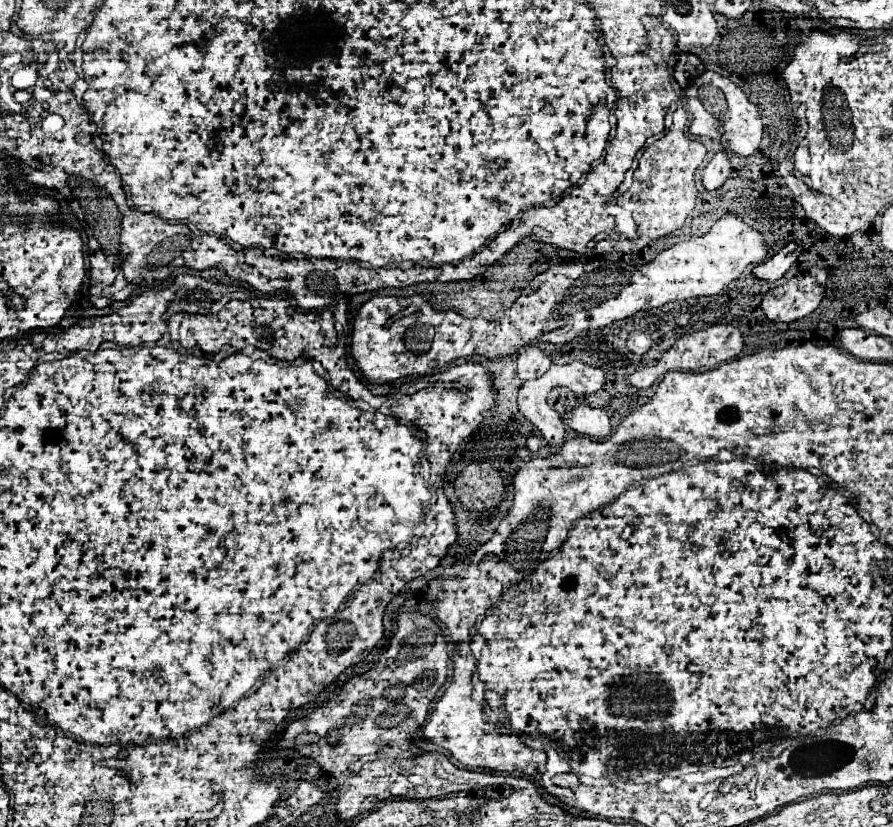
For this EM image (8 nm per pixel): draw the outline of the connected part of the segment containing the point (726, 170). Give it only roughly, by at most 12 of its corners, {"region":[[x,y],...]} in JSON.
{"region":[[717,152],[703,170],[703,186],[713,192],[731,174],[727,152]]}

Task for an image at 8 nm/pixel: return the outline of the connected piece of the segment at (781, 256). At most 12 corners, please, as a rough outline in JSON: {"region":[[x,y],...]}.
{"region":[[791,242],[767,262],[753,268],[759,280],[779,280],[799,258]]}

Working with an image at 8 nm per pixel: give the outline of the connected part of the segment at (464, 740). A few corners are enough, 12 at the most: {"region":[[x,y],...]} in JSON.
{"region":[[459,666],[421,738],[463,766],[539,780],[547,758],[501,736]]}

